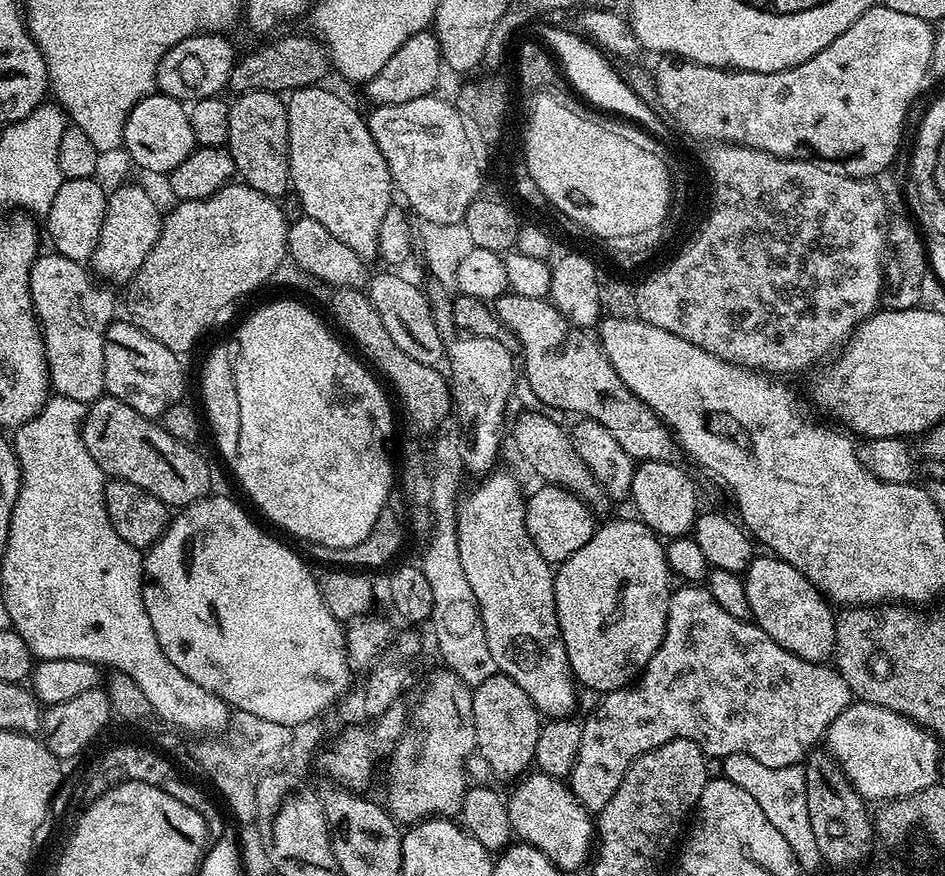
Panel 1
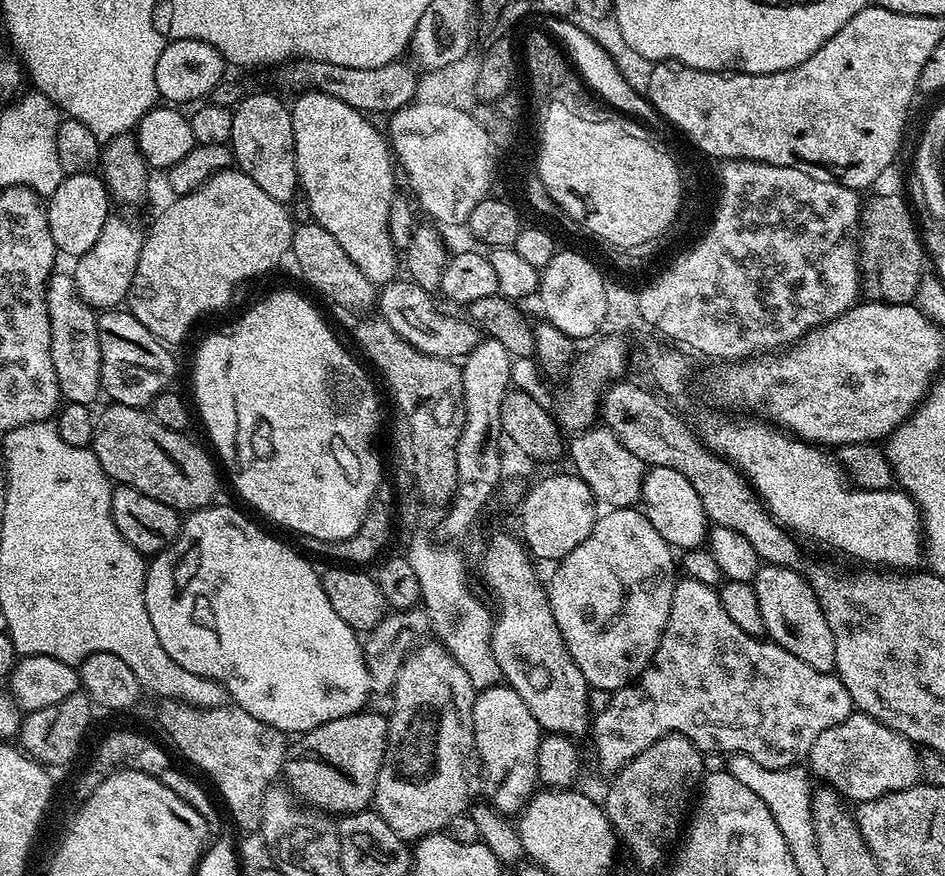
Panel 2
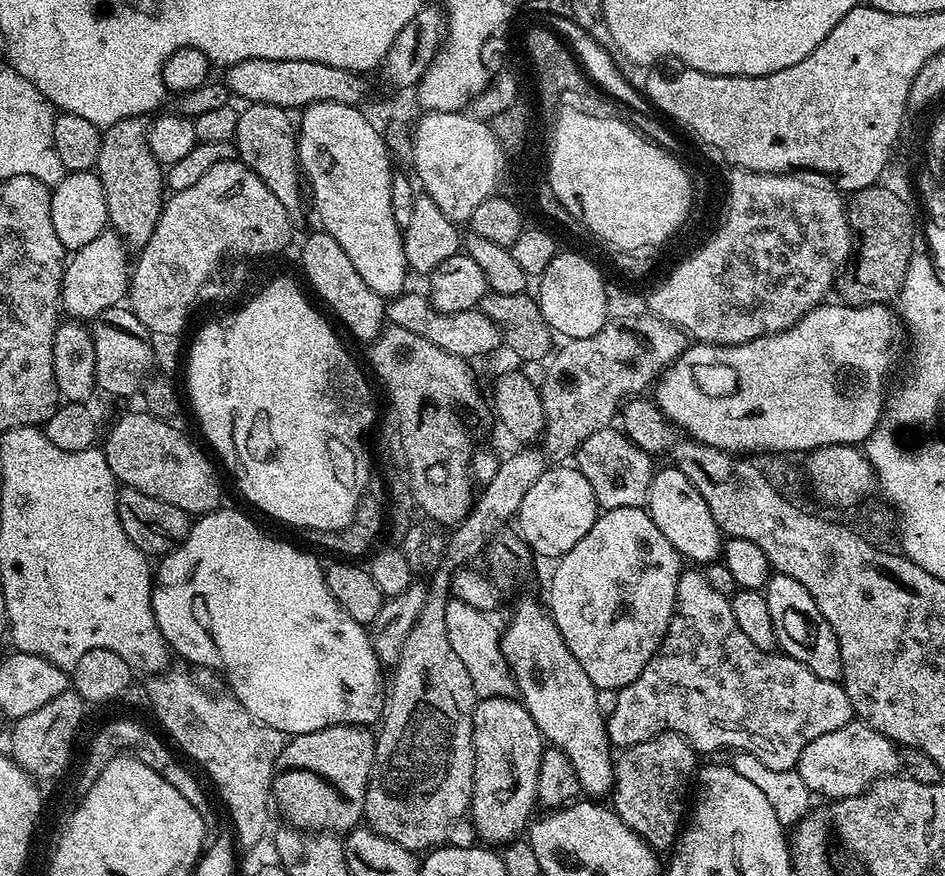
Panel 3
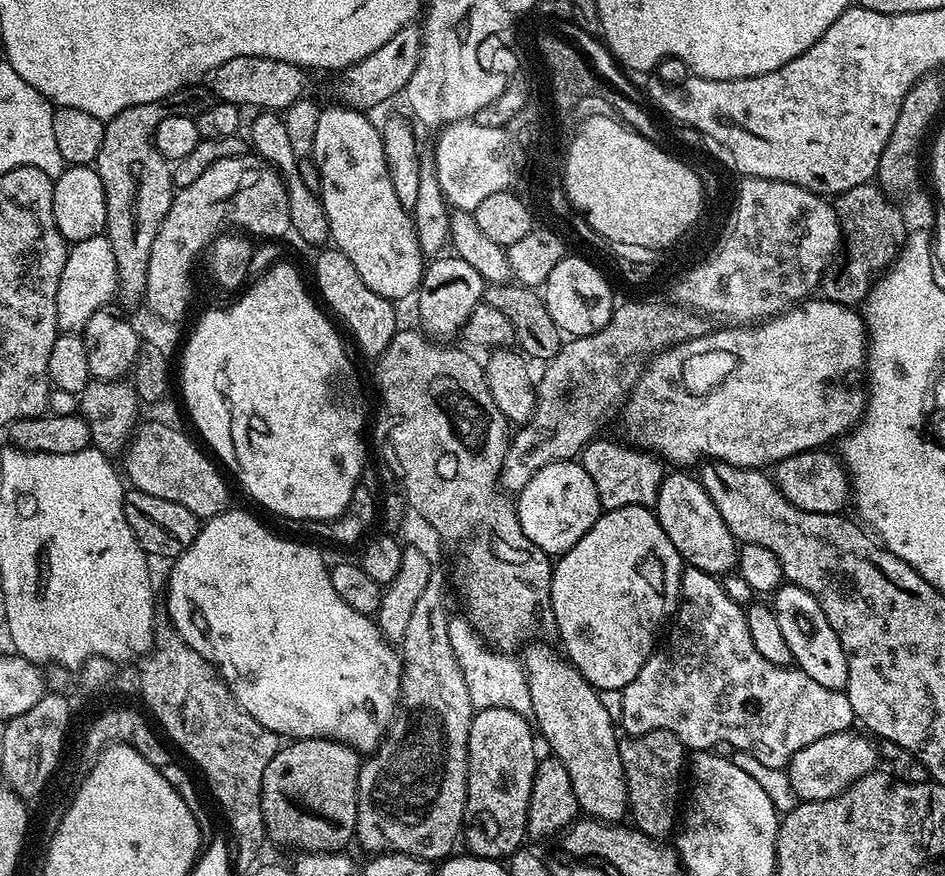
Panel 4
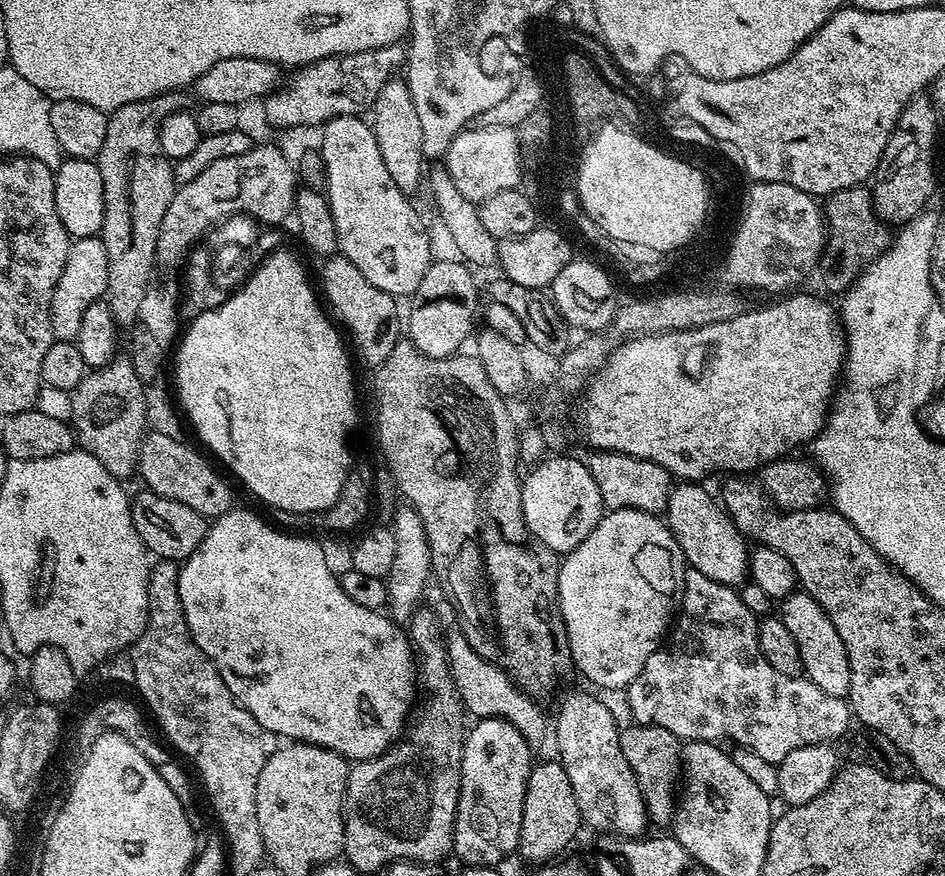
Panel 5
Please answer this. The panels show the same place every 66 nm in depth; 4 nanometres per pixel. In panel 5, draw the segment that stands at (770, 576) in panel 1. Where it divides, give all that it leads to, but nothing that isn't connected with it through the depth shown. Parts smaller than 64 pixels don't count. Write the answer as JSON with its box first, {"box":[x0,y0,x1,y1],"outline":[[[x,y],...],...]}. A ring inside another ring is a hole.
{"box":[778,590,850,697],"outline":[[[794,590],[784,597],[778,608],[778,615],[782,622],[786,622],[786,630],[790,630],[794,642],[798,642],[798,654],[804,667],[803,675],[812,680],[818,690],[847,697],[850,690],[850,662],[846,646],[842,646],[842,638],[838,638],[838,630],[834,630],[834,622],[830,622],[822,606],[814,602],[814,598],[807,592]]]}

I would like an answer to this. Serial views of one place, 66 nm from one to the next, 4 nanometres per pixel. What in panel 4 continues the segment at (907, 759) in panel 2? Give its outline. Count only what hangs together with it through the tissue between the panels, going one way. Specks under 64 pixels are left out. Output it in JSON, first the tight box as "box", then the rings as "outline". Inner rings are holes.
{"box":[786,730,878,801],"outline":[[[849,730],[818,738],[818,742],[810,742],[810,746],[802,746],[786,769],[797,801],[829,800],[842,794],[867,772],[873,771],[878,764],[878,748],[867,735],[864,736],[859,736],[856,730]]]}

